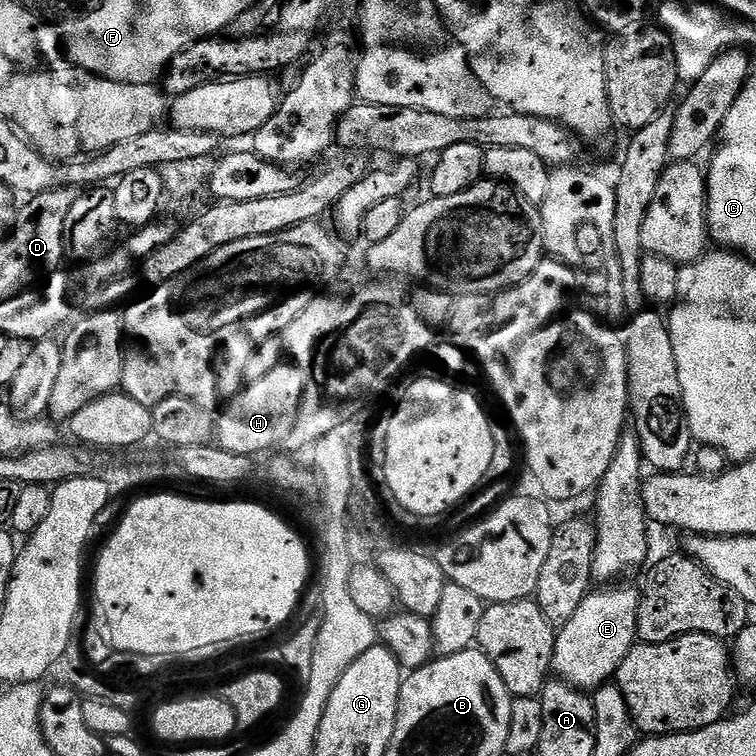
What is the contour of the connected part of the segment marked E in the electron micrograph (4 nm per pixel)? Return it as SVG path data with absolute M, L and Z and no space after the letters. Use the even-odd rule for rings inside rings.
M604 586L600 588L601 592L593 591L584 599L582 606L578 606L574 618L570 618L570 622L566 622L566 626L557 631L552 672L572 688L595 690L609 683L622 666L626 654L630 654L633 644L637 643L636 619L640 605L640 588L616 587L618 586Z

